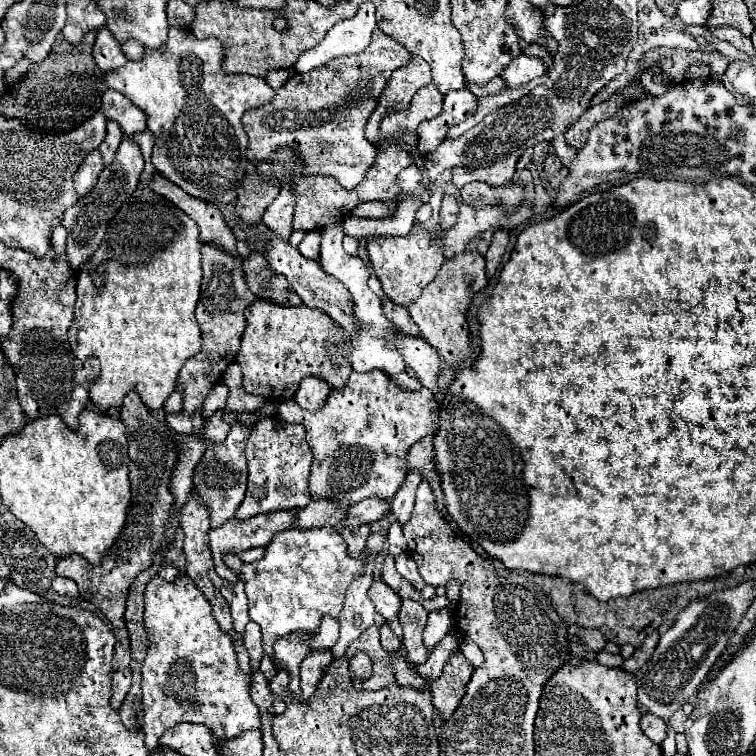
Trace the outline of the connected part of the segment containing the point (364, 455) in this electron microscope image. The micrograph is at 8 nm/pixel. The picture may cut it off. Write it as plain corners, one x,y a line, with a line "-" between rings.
368,371
368,373
350,373
346,385
340,389
332,389
324,407
318,411
304,411
296,405
294,399
288,399
278,405
278,415
284,421
292,421
292,417
302,417
298,423
306,429
306,441
312,447
314,463
310,471
310,495
316,497
332,497
338,501
348,501
348,505
358,503
366,497
380,497
392,501
396,491
406,479
408,473
408,449
426,435
434,435
438,431
436,423
438,405
434,395
428,389
408,391
398,387
388,379
384,371

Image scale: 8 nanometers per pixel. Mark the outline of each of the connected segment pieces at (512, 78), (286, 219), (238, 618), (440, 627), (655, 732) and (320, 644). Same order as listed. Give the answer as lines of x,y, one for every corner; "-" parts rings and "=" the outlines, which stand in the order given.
526,55
516,57
500,73
506,87
512,87
512,89
526,85
528,81
532,81
534,77
540,77
540,75
544,75
544,63
536,57
526,57
=
282,189
282,193
264,213
264,225
270,231
274,231
280,239
288,239
292,233
292,209
294,209
294,197
288,189
=
228,585
222,587
222,595
226,597
230,609
232,609
232,617
234,617
234,629
242,635
246,623
250,621
248,611
246,611
246,595
244,595
244,587
240,585
=
448,607
432,611
428,615
428,625
424,629
424,645
432,651
438,645
438,641
450,631
450,627
452,627
452,611
=
646,713
642,715
642,731
648,735
648,739
652,739
654,743
662,743
666,739
666,731
668,731
668,725
662,717
656,717
652,713
=
324,617
322,625
320,625
320,633
312,635
312,649
324,651
324,649
332,649
338,641
338,619
334,617

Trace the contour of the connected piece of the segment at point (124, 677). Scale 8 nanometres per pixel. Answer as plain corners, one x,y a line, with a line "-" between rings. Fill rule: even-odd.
118,669
114,673
114,681
112,681
112,699
110,699
110,705
112,709
120,709
126,693
128,693
128,687
130,687
130,669

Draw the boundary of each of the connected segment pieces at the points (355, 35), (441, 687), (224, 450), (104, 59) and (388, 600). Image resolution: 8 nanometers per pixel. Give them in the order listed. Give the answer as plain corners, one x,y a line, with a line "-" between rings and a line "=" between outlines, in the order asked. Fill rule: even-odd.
366,1
358,7
358,11
352,19
344,19
344,21
336,23
320,45
302,53
298,63
294,65
294,69
298,73
306,73
308,69
316,69
316,67
328,63
330,59
344,57
350,53
360,53
370,43
374,29
376,29
374,5
372,5
372,1
=
454,651
450,661
442,669
442,675
436,681
432,681
430,685
432,701
436,711
444,719
448,719
460,705
460,699
464,697
464,687
466,687
466,681
470,681
472,669
474,667
462,655
462,651
=
232,425
226,441
222,441
220,445
210,445
194,469
192,489
202,499
202,503
208,507
210,529
216,529
233,518
245,497
248,479
247,459
244,457
246,437
248,437
246,425
-
210,479
212,479
212,487
210,487
-
206,481
208,481
208,491
206,491
=
100,29
96,33
96,43
92,49
96,67
102,73
114,71
126,63
126,57
122,53
122,45
116,45
116,39
108,33
108,29
=
374,579
372,589
370,589
370,597
372,597
372,603
374,603
376,611
386,621
398,621
398,609
400,609
402,599
396,593
392,593
392,589
388,589
384,585
384,581

